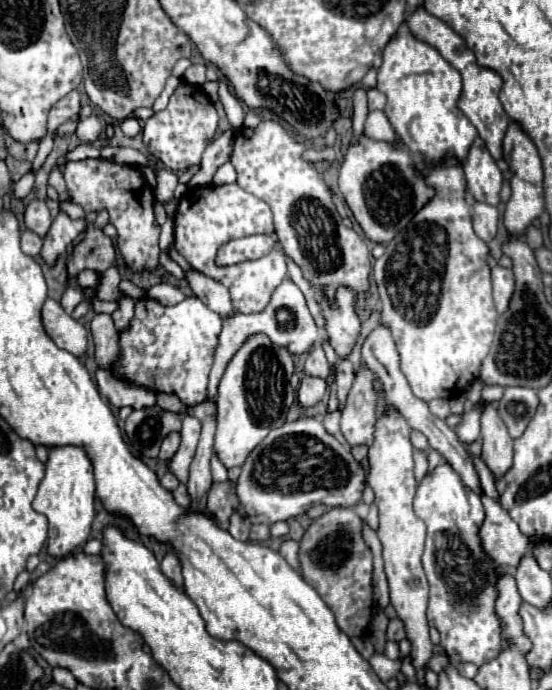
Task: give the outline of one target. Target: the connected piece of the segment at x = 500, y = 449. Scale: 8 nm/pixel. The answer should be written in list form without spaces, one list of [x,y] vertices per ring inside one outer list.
[[[481,403],[481,439],[483,439],[483,461],[491,473],[501,477],[513,463],[513,439],[495,407],[495,403]]]

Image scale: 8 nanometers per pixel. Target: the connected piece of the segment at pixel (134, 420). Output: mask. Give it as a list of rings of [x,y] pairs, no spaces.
[[[155,405],[133,411],[125,419],[125,441],[133,455],[141,459],[157,459],[165,435],[179,429],[181,417]]]

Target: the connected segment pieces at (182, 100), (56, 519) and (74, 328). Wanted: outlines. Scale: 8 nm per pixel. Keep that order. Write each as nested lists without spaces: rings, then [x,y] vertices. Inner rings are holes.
[[[181,81],[175,93],[171,95],[167,109],[155,113],[151,119],[145,121],[143,143],[145,143],[145,149],[155,159],[159,159],[167,169],[181,173],[193,165],[199,165],[209,139],[215,137],[217,123],[219,123],[219,115],[211,99],[201,91],[201,87],[191,89],[189,83]]]
[[[75,445],[49,447],[49,457],[45,461],[45,477],[33,501],[33,509],[49,519],[49,541],[47,541],[49,555],[65,557],[75,547],[85,543],[91,531],[91,521],[95,517],[93,499],[95,499],[93,463],[87,457],[85,449]]]
[[[47,299],[43,305],[43,327],[57,347],[61,347],[77,357],[85,353],[85,349],[87,349],[85,327],[79,321],[75,321],[73,317],[65,315],[63,307],[53,299]]]

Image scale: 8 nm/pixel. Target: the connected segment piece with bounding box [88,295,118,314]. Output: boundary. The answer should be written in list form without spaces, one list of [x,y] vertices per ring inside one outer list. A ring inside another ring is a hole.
[[[93,295],[88,302],[94,306],[94,311],[96,313],[112,314],[118,307],[117,301],[100,301],[96,295]]]

